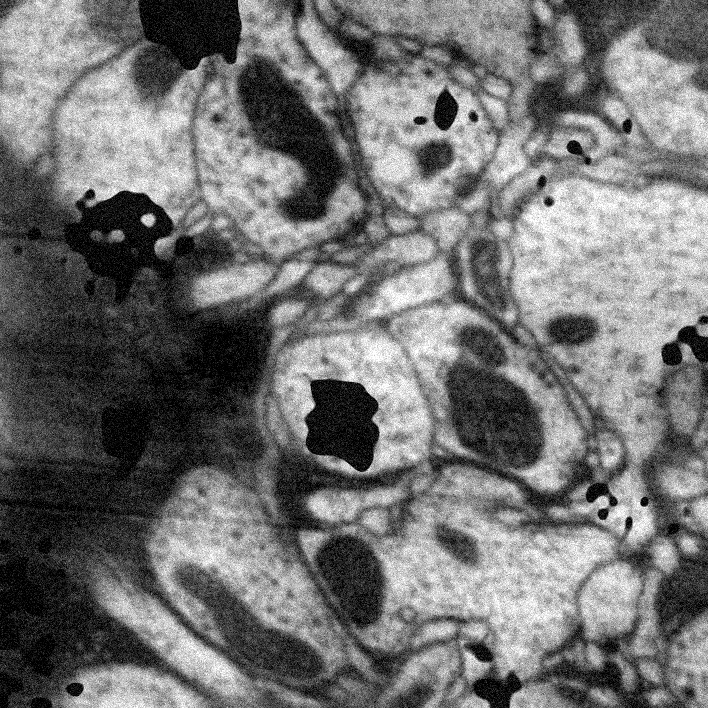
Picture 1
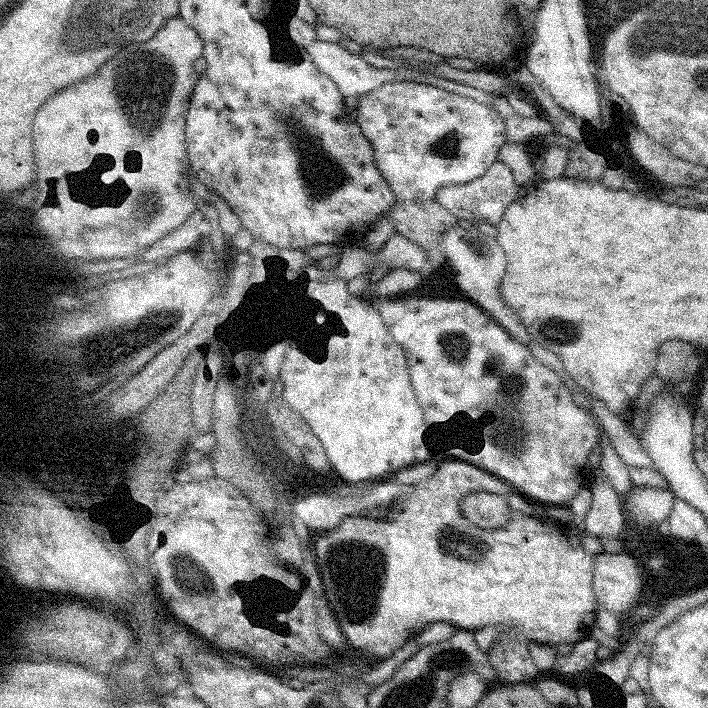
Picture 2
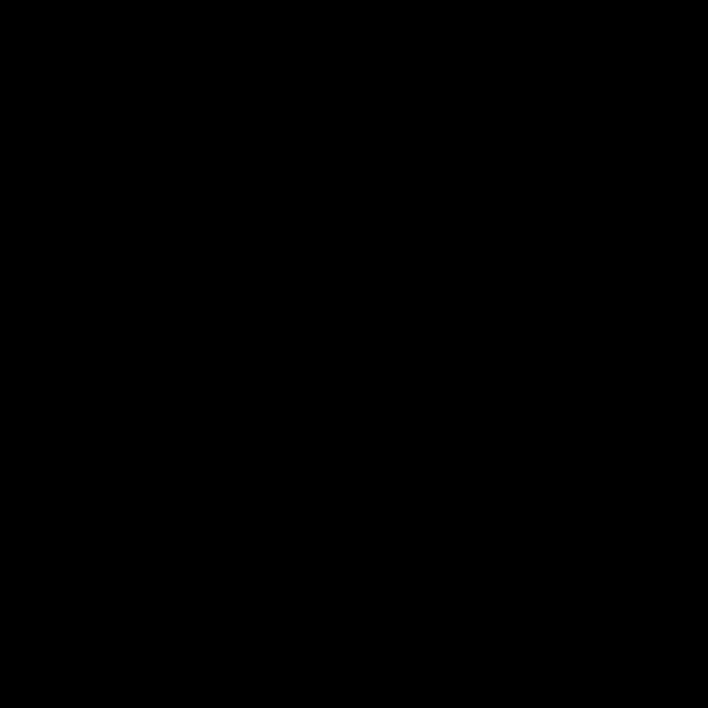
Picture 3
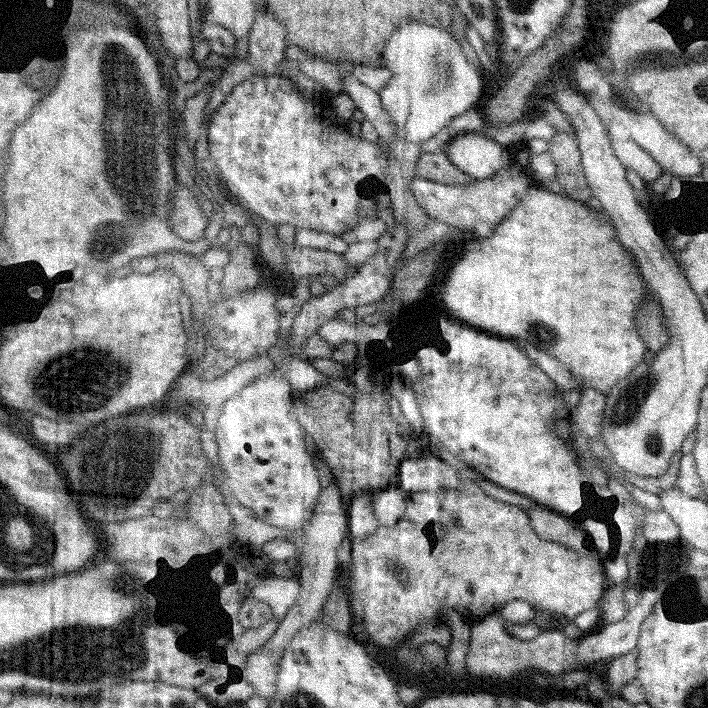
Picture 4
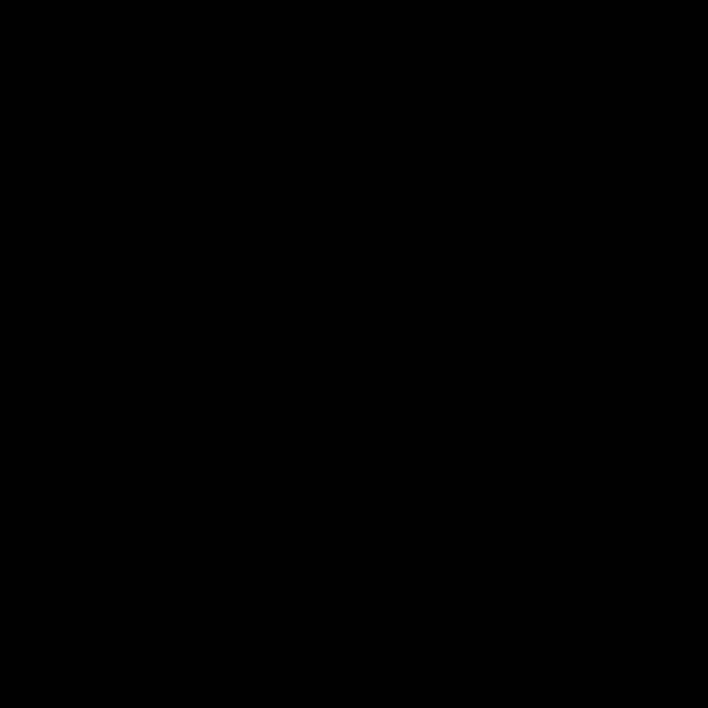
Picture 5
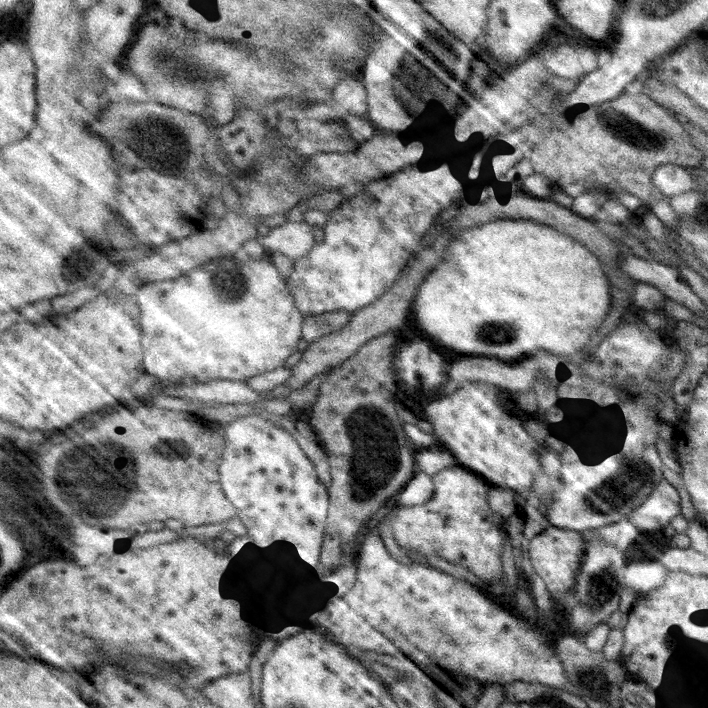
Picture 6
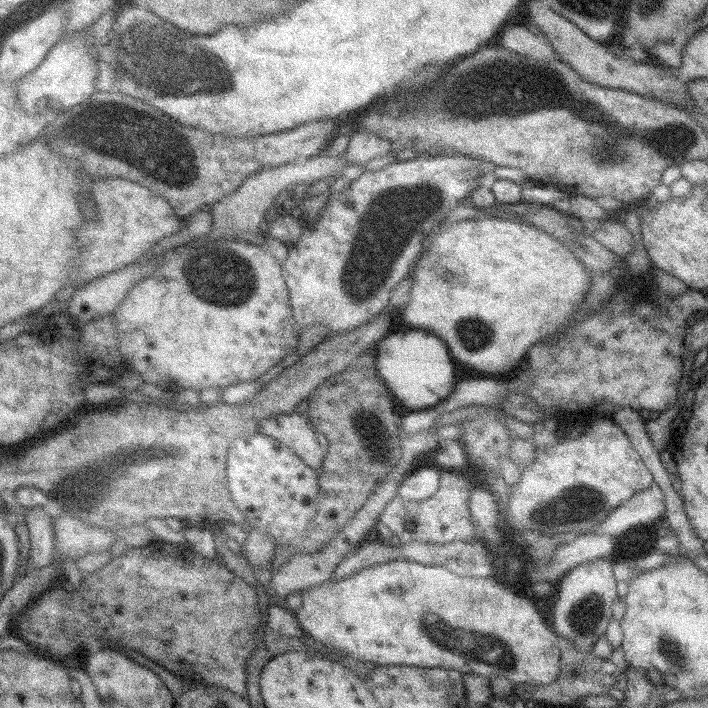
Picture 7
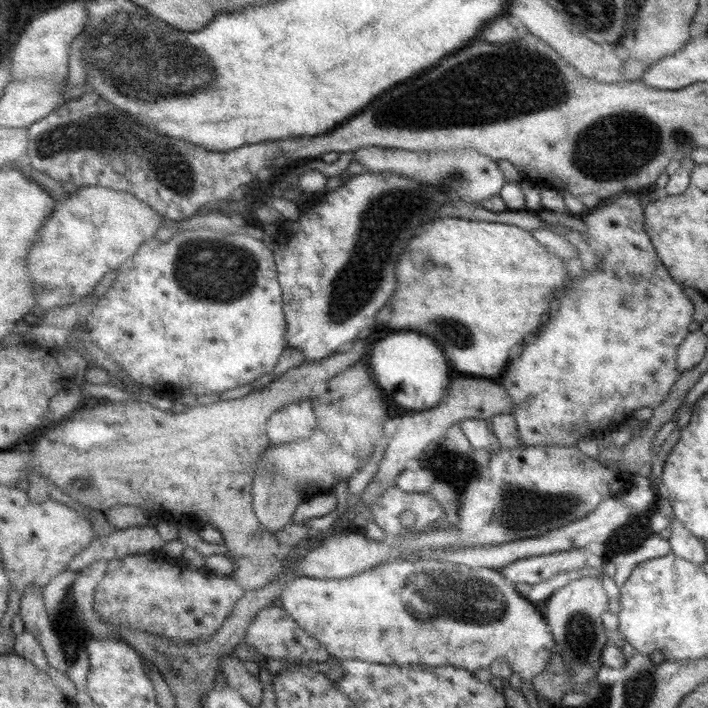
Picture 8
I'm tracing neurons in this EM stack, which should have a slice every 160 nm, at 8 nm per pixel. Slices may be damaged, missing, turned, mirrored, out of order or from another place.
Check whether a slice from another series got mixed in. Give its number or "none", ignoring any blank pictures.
none

